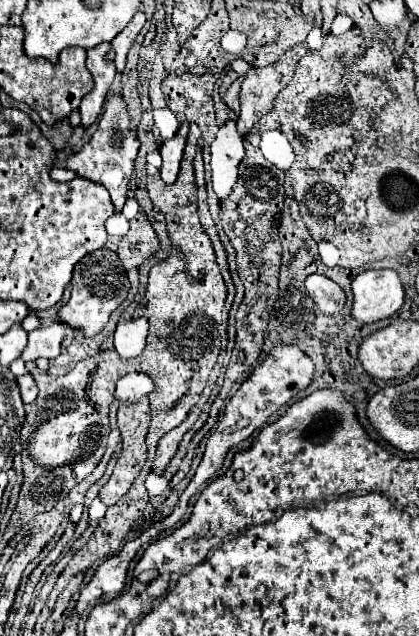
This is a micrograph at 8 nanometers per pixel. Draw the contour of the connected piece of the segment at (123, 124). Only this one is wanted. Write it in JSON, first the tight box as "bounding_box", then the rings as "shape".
{"bounding_box":[53,97,140,213],"shape":[[[110,97],[104,105],[104,115],[102,115],[92,139],[68,161],[55,160],[53,167],[68,167],[76,175],[104,185],[110,191],[112,203],[118,213],[126,201],[126,189],[128,189],[128,181],[130,181],[130,175],[134,169],[134,159],[138,153],[138,147],[140,147],[138,139],[130,135],[130,117],[126,111],[126,103],[122,101],[122,97]]]}

